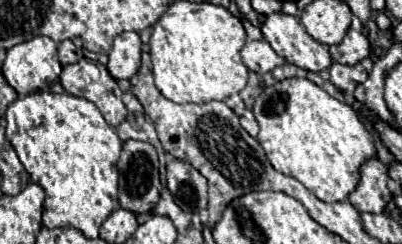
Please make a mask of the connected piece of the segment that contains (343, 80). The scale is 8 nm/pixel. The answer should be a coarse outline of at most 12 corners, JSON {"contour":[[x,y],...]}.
{"contour":[[370,57],[358,65],[332,63],[330,81],[352,95],[372,70]]}

